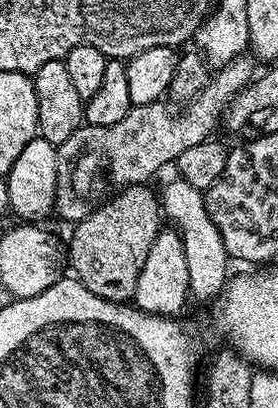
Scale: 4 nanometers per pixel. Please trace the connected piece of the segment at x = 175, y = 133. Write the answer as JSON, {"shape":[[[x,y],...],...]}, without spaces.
{"shape":[[[241,55],[215,70],[208,86],[183,107],[175,109],[171,104],[158,100],[133,105],[127,115],[118,119],[118,123],[110,123],[110,127],[81,125],[74,135],[70,135],[70,139],[66,139],[66,143],[56,146],[58,179],[54,213],[64,221],[75,223],[86,219],[86,215],[101,204],[109,191],[151,182],[151,177],[163,165],[171,166],[182,151],[209,140],[215,134],[212,132],[216,125],[218,129],[230,102],[257,76],[256,67],[257,62],[251,56]]]}

